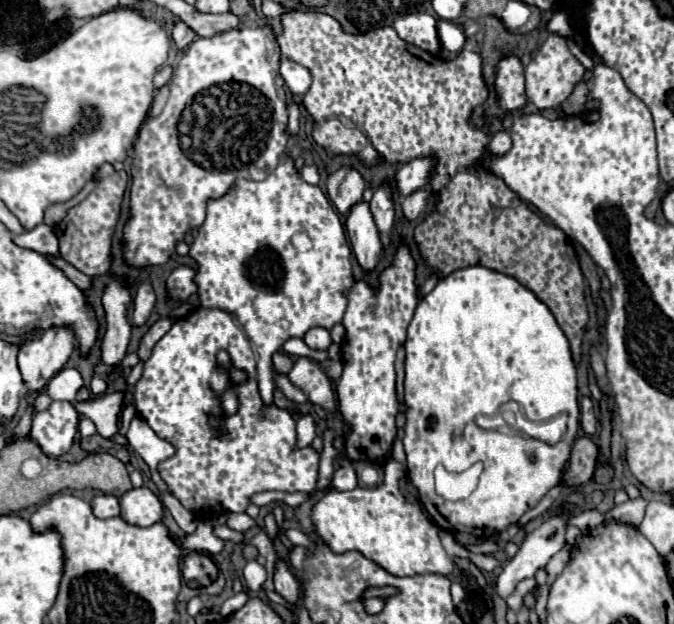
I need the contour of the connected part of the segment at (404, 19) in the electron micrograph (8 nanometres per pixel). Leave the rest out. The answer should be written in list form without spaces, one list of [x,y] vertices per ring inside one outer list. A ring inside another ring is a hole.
[[[416,13],[416,15],[400,15],[396,19],[394,29],[398,37],[414,47],[426,49],[432,55],[442,53],[442,43],[438,37],[438,21],[428,13]]]

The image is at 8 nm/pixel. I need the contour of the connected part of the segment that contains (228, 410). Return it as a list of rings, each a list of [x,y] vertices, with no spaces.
[[[224,393],[220,397],[220,403],[222,403],[226,415],[234,415],[238,411],[238,401],[236,401],[236,395],[234,393]]]

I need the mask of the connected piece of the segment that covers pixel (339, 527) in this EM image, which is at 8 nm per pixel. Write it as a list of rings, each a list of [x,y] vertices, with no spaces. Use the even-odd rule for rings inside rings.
[[[390,459],[384,468],[384,481],[378,487],[356,487],[352,491],[328,489],[312,507],[310,521],[314,535],[334,553],[360,551],[364,557],[398,577],[414,573],[448,576],[454,563],[440,545],[438,527],[430,521],[426,511],[402,497],[399,480],[404,476],[404,465]],[[388,481],[392,481],[392,485]]]

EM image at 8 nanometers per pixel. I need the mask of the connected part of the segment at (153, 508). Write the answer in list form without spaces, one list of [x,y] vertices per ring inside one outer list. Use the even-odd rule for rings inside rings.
[[[148,487],[130,489],[120,497],[120,517],[138,527],[148,527],[162,519],[162,501]]]

